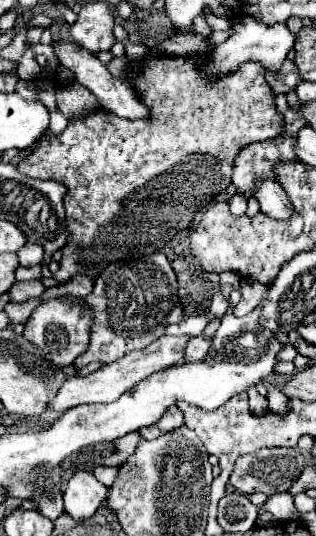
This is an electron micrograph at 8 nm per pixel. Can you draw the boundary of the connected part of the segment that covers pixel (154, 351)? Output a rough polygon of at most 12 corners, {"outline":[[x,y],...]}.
{"outline":[[161,336],[101,370],[67,378],[53,412],[115,402],[181,364],[191,336]]}

